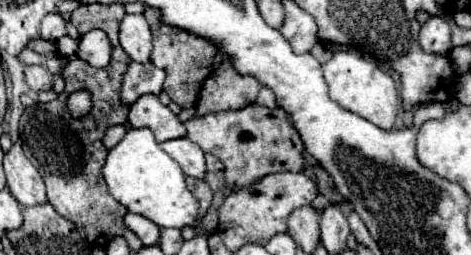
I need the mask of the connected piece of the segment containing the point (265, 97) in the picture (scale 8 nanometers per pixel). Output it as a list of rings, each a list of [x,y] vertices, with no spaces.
[[[262,86],[262,88],[260,88],[260,92],[258,92],[255,102],[268,108],[276,108],[275,94],[270,90],[270,88],[266,88],[266,86]]]

